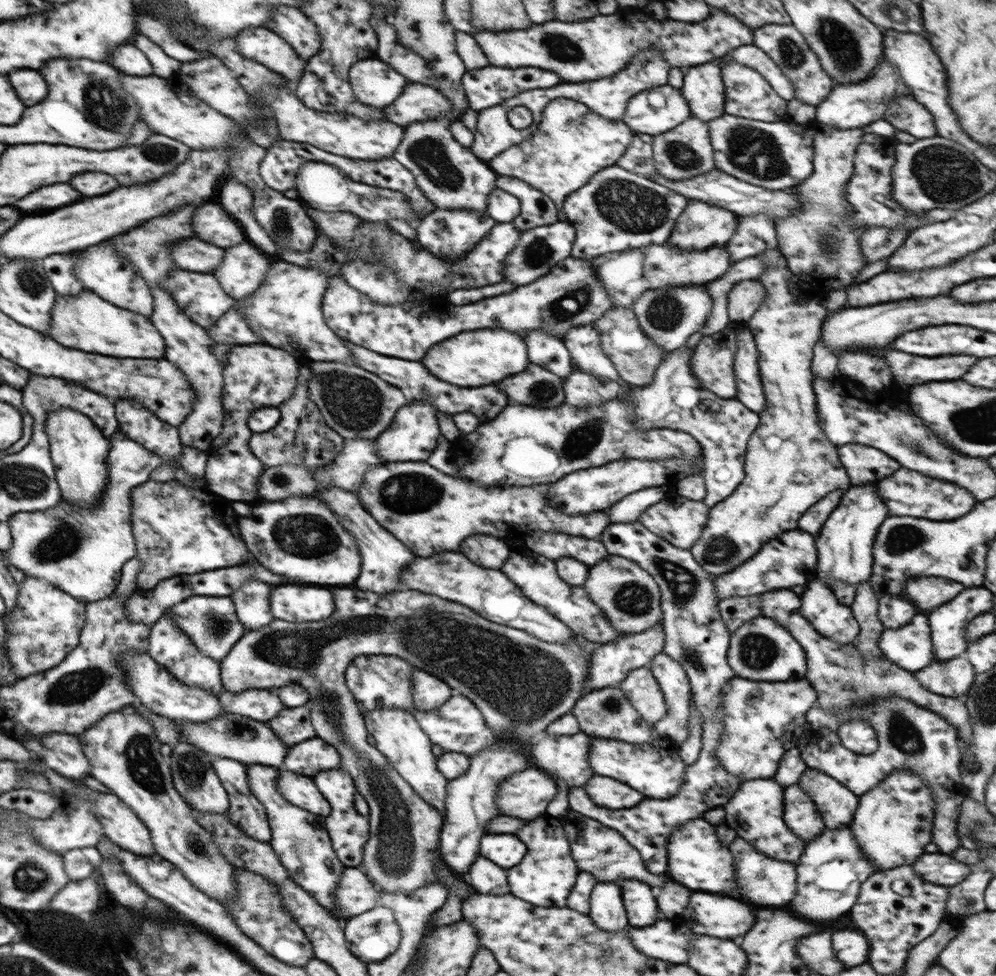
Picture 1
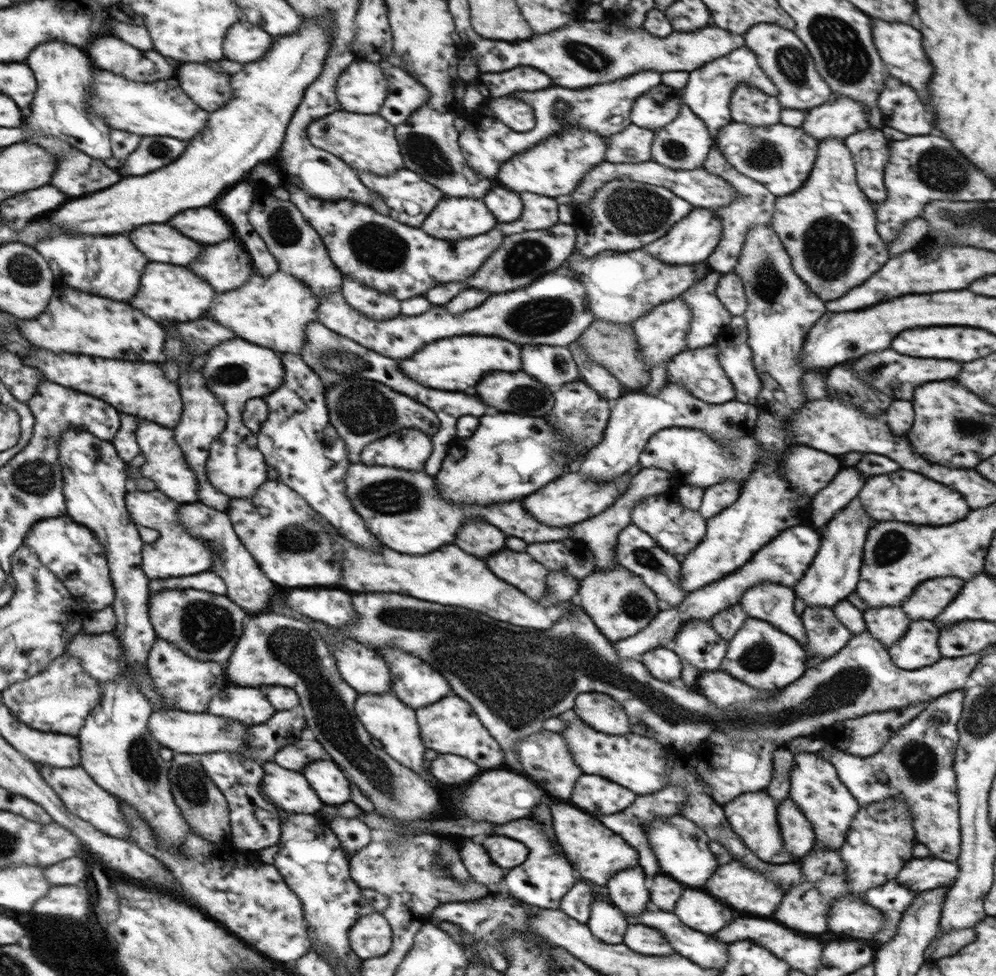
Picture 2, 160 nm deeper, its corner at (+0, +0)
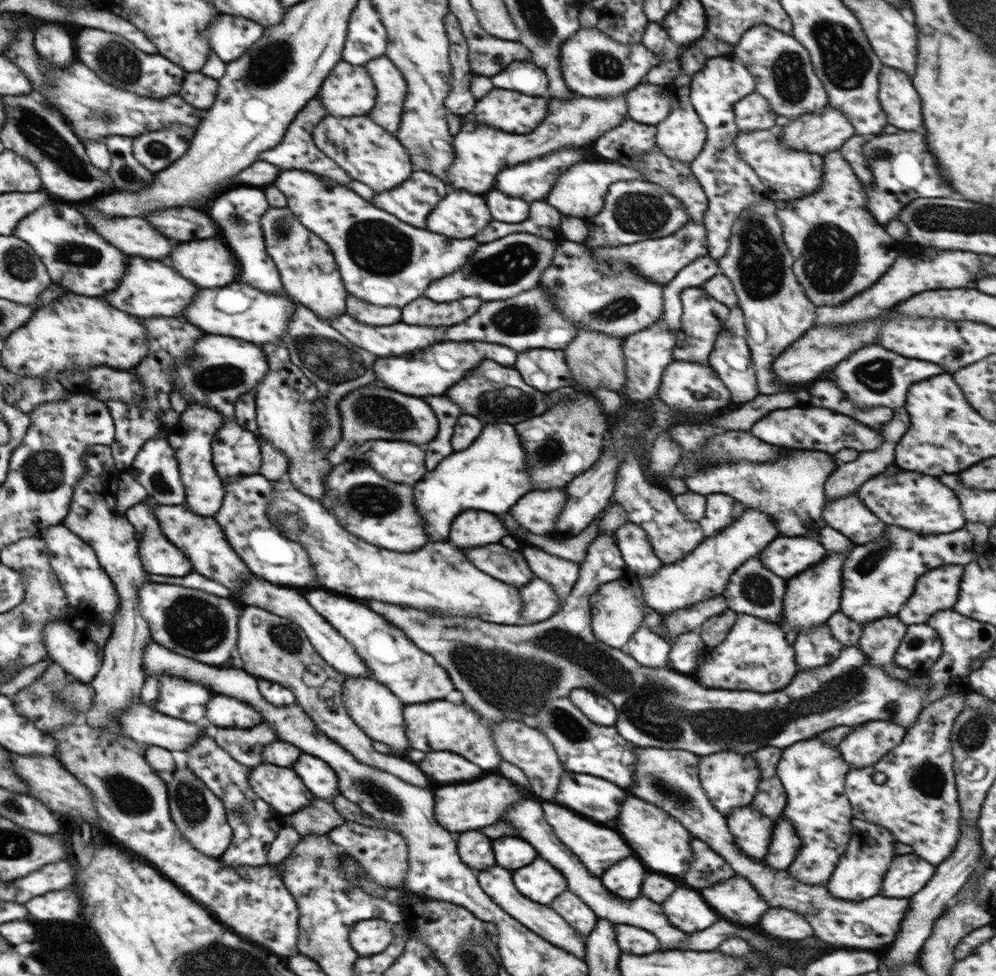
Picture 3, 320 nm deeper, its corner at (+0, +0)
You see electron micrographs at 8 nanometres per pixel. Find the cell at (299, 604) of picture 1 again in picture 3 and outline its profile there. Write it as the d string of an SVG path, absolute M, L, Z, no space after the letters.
M320 590L306 594L306 600L320 616L354 645L356 652L369 668L371 678L385 684L405 705L444 700L455 690L450 675L446 669L434 662L433 656L420 650L403 630L390 622L384 622L384 618L380 618L380 614L372 612L368 606Z

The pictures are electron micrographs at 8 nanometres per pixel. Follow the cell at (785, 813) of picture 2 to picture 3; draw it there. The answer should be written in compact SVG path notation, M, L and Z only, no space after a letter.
M782 816L775 823L770 846L763 861L772 870L785 870L792 864L801 847L802 838L796 834L795 826Z

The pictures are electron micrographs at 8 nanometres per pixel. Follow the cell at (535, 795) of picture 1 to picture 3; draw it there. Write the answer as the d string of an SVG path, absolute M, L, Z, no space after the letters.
M492 774L492 776L486 776L486 778L482 778L478 782L472 782L472 784L440 788L434 794L433 813L435 822L457 835L498 822L500 814L504 814L504 810L508 806L512 806L514 802L524 800L524 798L528 798L528 794L522 788L514 786L510 780L506 780L502 776Z

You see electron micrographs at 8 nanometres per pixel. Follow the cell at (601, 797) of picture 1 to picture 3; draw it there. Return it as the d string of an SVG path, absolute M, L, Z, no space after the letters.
M566 772L564 778L560 778L560 792L556 792L554 802L574 812L584 812L584 816L592 820L608 822L618 816L626 796L622 788L604 778Z

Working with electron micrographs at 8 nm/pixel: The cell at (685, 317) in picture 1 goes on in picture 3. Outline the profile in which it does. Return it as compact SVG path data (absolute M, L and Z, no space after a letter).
M661 320L652 323L644 330L638 330L624 339L623 353L625 356L625 371L627 374L623 392L638 402L650 400L657 394L661 385L661 376L664 369L673 361L673 350L676 346L676 331L667 328Z

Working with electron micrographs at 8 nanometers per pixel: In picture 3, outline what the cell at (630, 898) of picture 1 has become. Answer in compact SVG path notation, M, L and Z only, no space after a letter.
M626 857L609 866L599 877L609 892L624 900L634 900L642 894L640 886L648 873L640 860Z

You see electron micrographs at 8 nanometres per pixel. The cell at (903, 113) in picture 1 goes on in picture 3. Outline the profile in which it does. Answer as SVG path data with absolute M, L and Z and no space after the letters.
M883 65L879 78L879 101L888 124L900 131L920 130L924 134L926 128L922 126L920 98L908 74Z

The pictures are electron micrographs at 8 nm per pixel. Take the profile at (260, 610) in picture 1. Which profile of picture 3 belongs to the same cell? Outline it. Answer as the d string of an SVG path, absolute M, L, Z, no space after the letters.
M185 504L158 505L153 510L160 525L162 525L164 533L166 533L166 537L176 546L180 546L180 550L184 554L188 554L188 558L192 562L196 562L196 564L193 564L194 572L223 584L234 594L243 589L244 580L250 574L250 570L244 568L244 562L236 556L236 551L230 547L224 531L214 517L200 516Z

